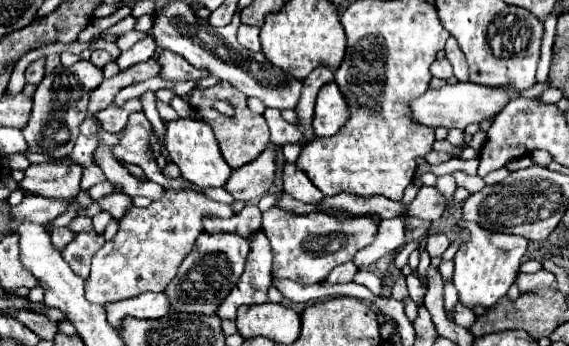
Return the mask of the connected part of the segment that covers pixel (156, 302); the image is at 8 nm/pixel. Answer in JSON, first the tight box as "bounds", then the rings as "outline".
{"bounds":[104,292,172,328],"outline":[[[148,292],[148,294],[140,294],[136,298],[124,300],[124,302],[112,302],[104,308],[106,308],[106,314],[108,314],[108,322],[114,328],[118,328],[120,320],[124,316],[134,316],[134,318],[162,318],[162,316],[168,316],[170,310],[172,310],[172,304],[170,304],[170,298],[164,292],[160,292],[160,294]]]}

